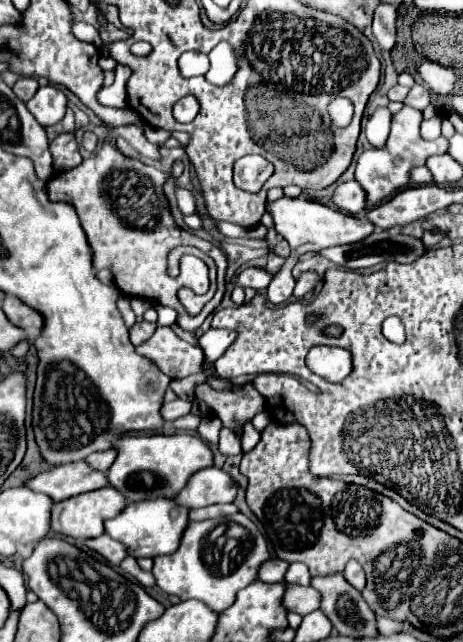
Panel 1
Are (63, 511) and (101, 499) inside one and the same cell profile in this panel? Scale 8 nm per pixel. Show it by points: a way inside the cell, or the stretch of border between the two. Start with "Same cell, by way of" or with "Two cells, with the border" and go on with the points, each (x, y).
Same cell, by way of (92, 510)

